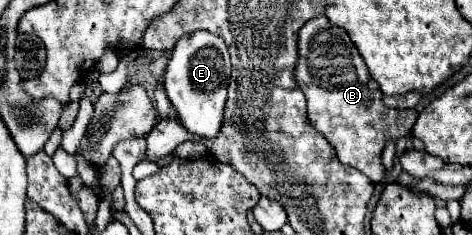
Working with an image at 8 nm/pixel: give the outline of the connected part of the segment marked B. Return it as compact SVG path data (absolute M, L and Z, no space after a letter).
M317 16L301 28L295 76L307 98L309 122L329 140L339 160L361 170L371 182L381 182L385 174L385 168L379 162L383 146L391 138L397 140L403 132L405 136L411 132L417 120L415 110L405 110L405 118L389 118L389 108L381 100L383 94L379 84L369 76L369 70L349 34L343 28L333 26L327 16Z

